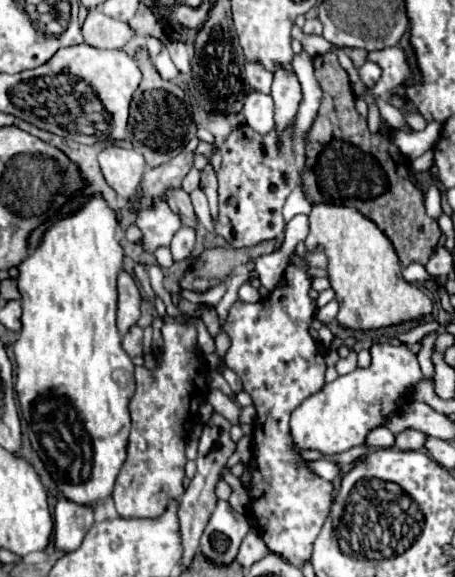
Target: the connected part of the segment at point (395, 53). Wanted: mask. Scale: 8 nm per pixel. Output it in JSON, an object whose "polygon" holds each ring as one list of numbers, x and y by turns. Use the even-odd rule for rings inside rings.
{"polygon":[[387,47,381,51,373,51,369,53,369,61,377,63,383,73,377,85,369,89,369,95,363,97,365,101,371,101,371,95,387,95,411,79,411,69,405,51,401,47]]}

